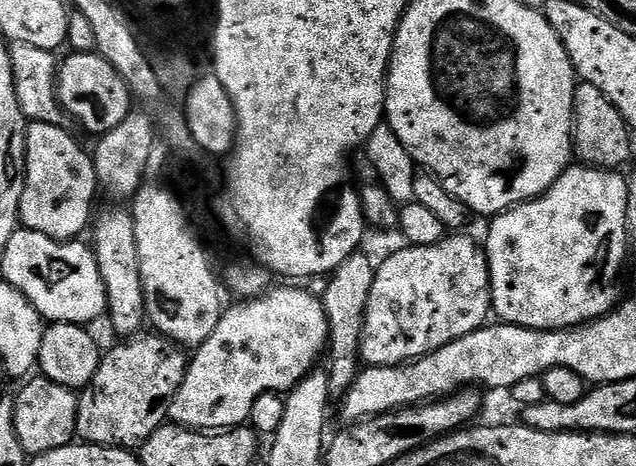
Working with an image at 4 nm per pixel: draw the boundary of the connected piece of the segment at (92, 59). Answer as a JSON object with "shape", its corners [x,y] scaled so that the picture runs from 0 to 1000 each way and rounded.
{"shape":[[[113,112],[112,122],[97,124],[93,142],[93,217],[99,223],[107,253],[113,262],[132,268],[148,290],[160,290],[178,281],[190,255],[197,255],[209,238],[206,193],[184,161],[184,152],[154,112]]]}

